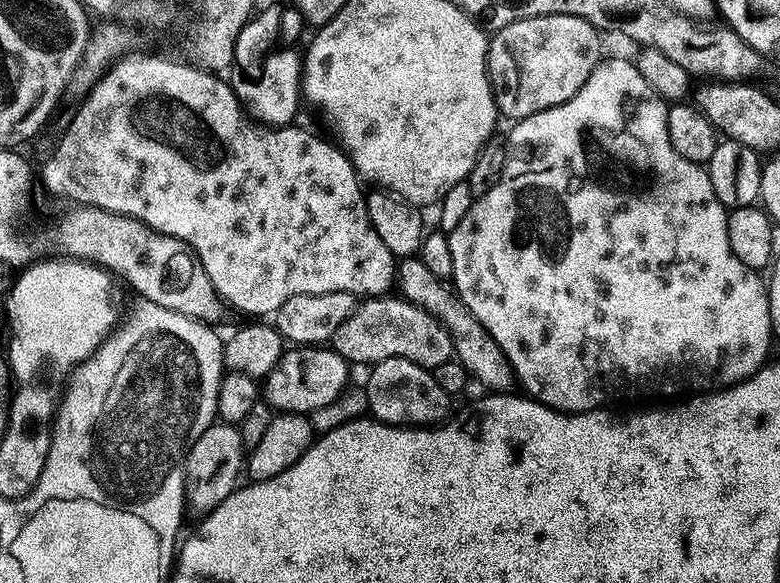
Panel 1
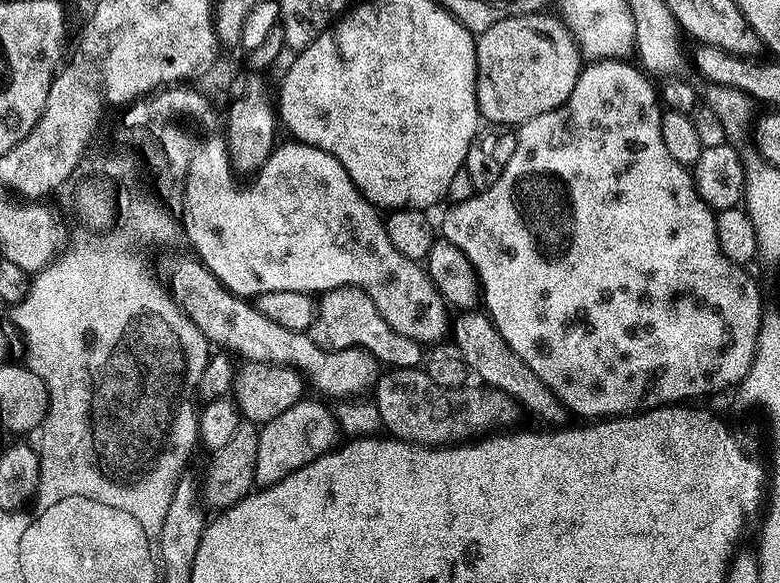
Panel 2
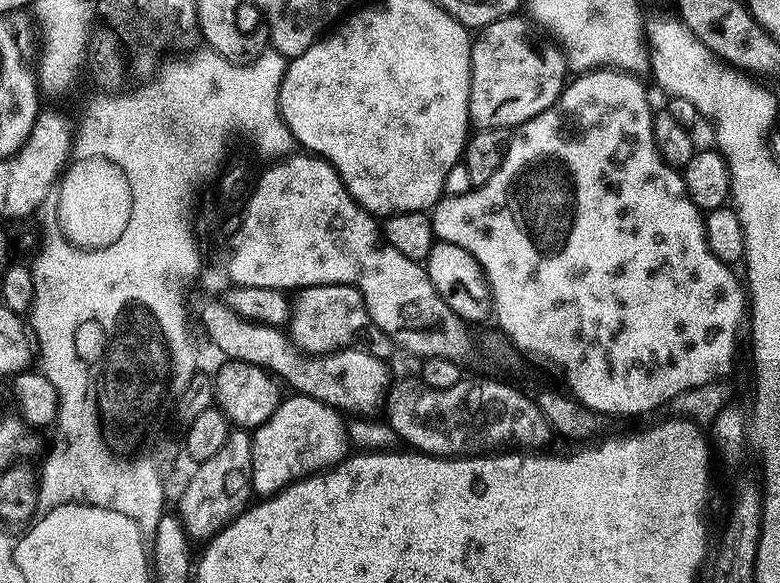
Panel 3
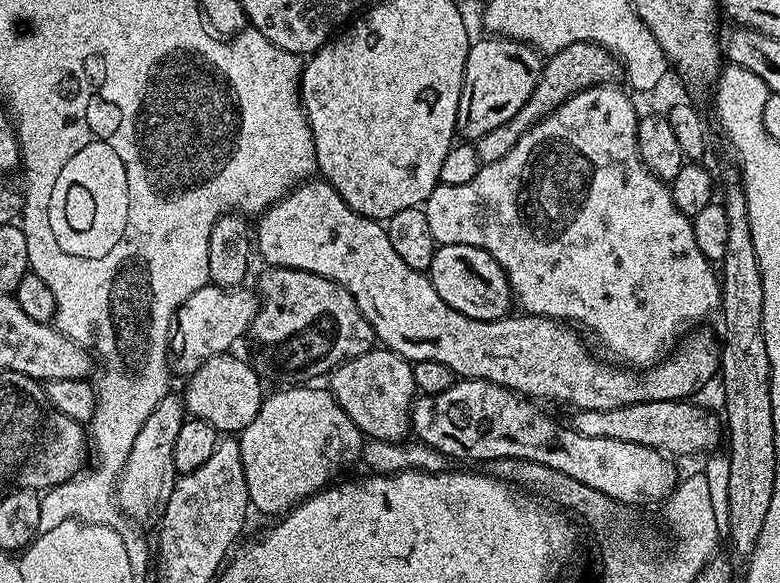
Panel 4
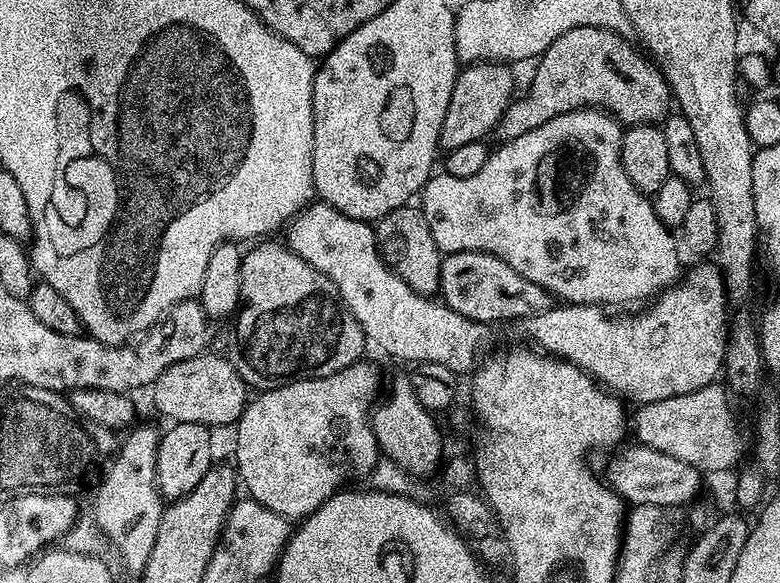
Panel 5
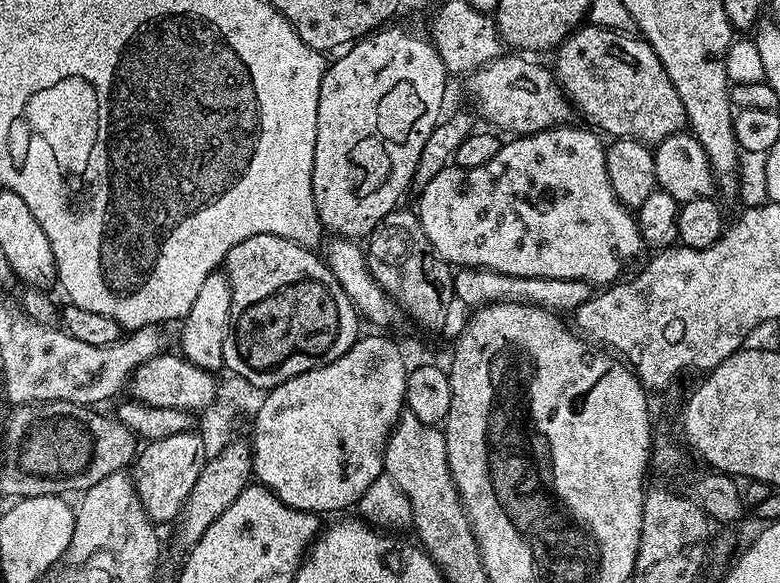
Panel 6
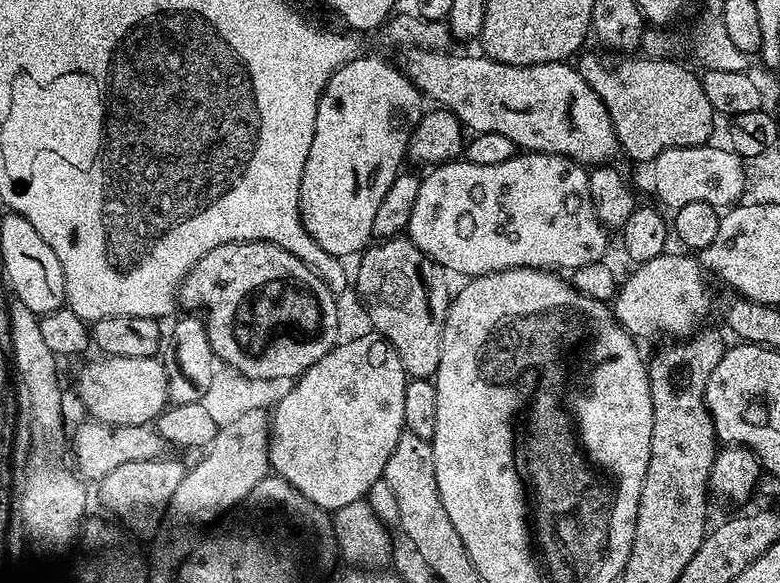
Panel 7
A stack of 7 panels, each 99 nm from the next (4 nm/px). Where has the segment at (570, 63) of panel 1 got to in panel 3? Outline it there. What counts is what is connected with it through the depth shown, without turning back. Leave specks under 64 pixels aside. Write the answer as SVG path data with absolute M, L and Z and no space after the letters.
M513 14L479 29L477 36L472 40L468 103L469 121L477 129L515 130L559 101L566 85L564 54L539 27Z

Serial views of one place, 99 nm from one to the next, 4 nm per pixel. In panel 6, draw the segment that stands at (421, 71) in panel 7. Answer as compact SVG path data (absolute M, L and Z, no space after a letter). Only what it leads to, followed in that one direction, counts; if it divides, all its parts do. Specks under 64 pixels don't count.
M501 54L467 77L468 92L476 103L478 116L480 111L482 119L497 124L492 126L505 128L512 132L508 134L516 136L533 136L536 132L559 128L571 121L568 119L574 116L574 105L556 80L553 69L543 68L532 60L535 59L524 54Z

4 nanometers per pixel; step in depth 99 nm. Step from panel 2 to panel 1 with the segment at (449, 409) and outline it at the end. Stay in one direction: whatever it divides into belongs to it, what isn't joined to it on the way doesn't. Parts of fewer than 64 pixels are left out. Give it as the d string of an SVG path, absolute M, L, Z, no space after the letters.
M405 356L386 358L371 365L369 372L372 373L366 383L368 412L384 424L423 428L433 423L432 412L440 412L444 408L446 394L436 384L431 371L410 362Z

